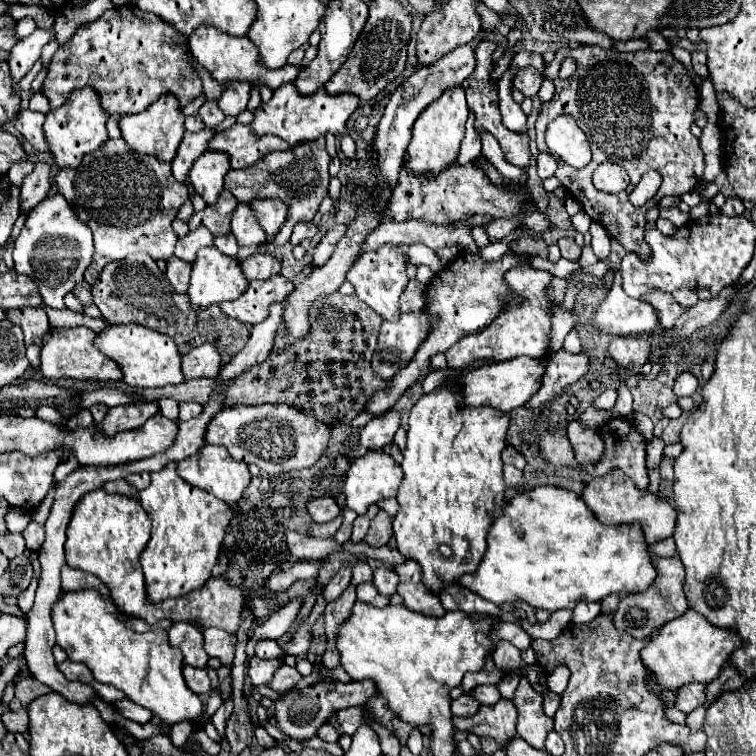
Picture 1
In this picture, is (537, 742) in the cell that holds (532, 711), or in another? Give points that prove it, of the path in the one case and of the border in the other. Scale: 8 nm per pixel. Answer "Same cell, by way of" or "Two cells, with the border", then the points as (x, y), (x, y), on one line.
Same cell, by way of (533, 727)

